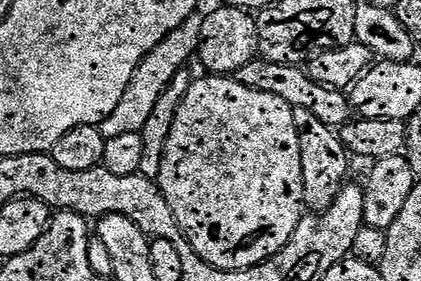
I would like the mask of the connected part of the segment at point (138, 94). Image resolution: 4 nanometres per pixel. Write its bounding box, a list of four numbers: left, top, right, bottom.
[99,16,201,140]

